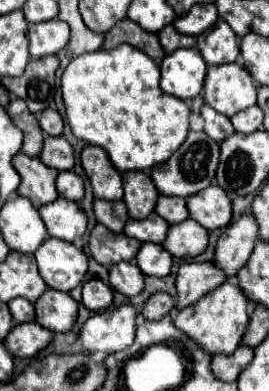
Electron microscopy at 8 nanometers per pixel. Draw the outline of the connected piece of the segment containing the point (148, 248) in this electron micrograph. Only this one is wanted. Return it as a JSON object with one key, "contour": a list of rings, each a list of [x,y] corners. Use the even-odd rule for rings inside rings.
{"contour":[[[143,243],[137,253],[137,265],[145,275],[167,277],[171,273],[173,255],[159,243]]]}

